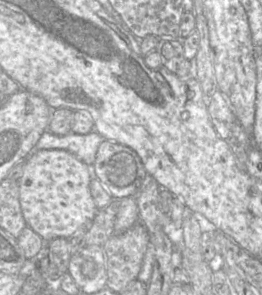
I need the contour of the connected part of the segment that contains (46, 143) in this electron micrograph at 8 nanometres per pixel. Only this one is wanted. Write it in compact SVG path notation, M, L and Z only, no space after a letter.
M46 130L34 146L33 151L43 149L65 150L73 154L81 162L92 167L96 159L98 147L104 140L94 130L88 134L75 134L71 132L64 136L58 136Z

